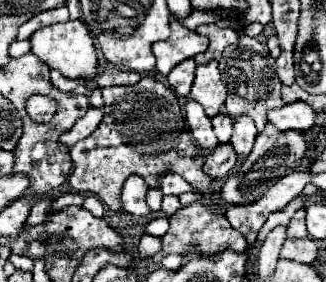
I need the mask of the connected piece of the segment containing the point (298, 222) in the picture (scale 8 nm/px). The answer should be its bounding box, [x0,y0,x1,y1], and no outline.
[288,208,308,238]

